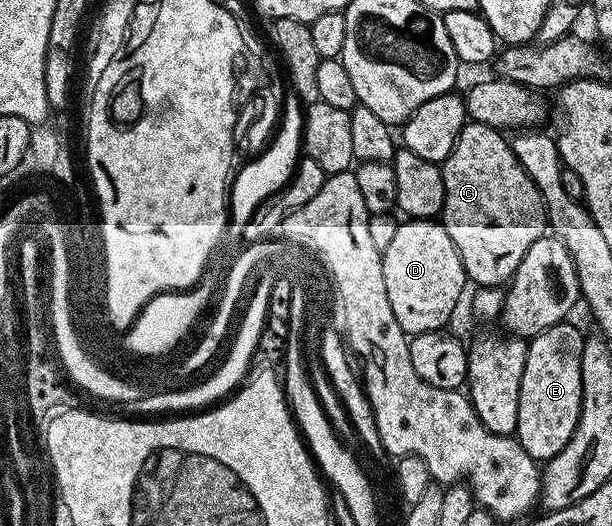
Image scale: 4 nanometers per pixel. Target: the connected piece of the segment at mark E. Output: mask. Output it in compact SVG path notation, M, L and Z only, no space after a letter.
M571 322L554 324L549 326L549 330L530 337L525 354L525 374L521 374L521 398L517 402L515 436L536 462L552 460L563 449L565 442L573 438L581 410L581 354L584 339L584 333L579 333Z

